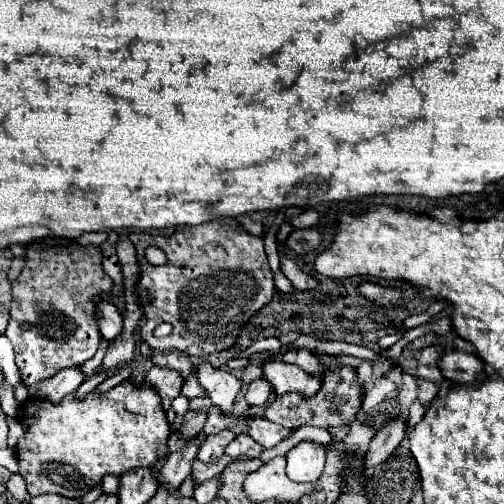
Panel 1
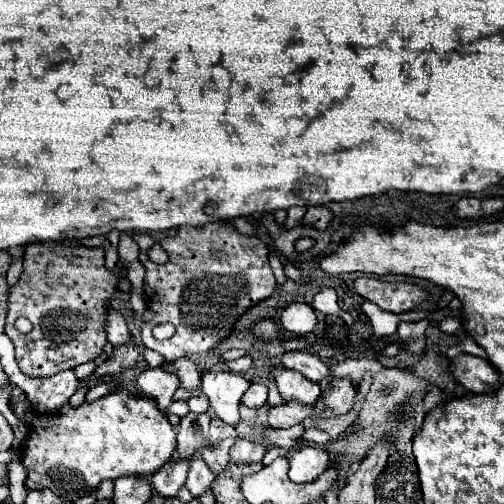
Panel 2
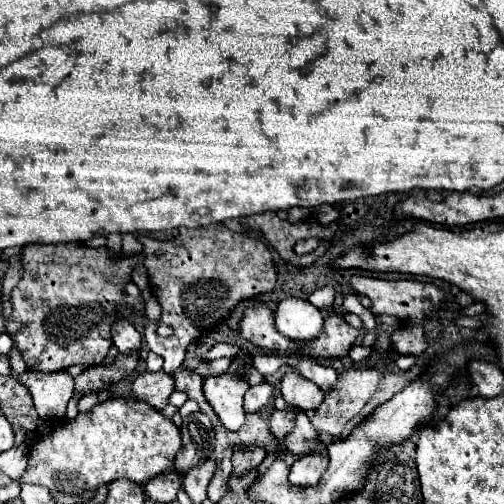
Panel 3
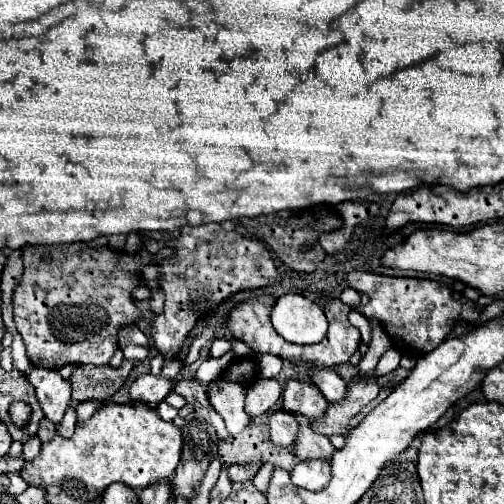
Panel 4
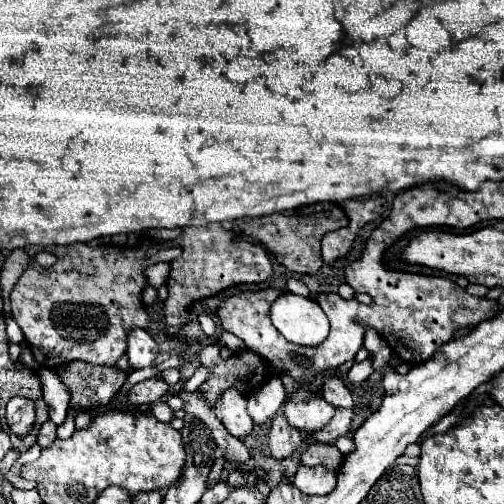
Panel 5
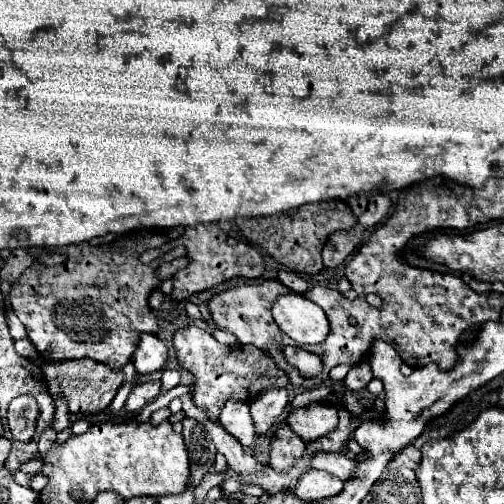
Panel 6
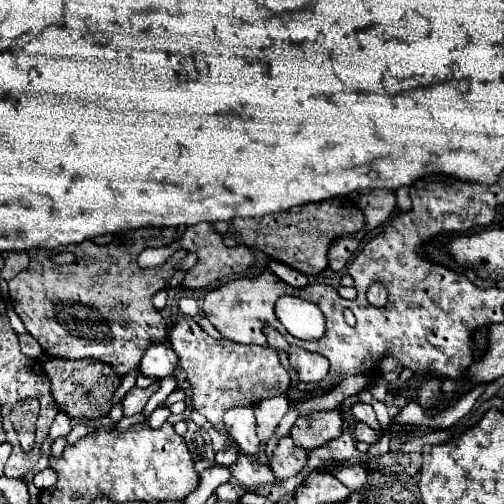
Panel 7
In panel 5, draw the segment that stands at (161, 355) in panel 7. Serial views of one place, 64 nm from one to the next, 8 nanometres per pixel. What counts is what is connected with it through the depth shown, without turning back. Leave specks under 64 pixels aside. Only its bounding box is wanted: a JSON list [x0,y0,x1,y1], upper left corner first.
[126,328,160,370]

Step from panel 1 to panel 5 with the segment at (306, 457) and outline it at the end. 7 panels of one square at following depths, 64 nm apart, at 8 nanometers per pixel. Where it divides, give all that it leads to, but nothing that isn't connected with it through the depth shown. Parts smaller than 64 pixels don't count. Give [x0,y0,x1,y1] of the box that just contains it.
[294,466,336,496]

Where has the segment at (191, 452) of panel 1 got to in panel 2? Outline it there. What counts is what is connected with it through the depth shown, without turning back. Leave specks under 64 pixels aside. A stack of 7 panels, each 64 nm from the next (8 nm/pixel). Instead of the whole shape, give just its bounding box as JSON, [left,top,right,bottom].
[152,460,190,498]

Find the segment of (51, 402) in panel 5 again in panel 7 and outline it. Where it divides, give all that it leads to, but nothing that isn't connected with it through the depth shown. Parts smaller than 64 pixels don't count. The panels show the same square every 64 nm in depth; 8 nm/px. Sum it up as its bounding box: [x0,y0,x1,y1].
[48,412,72,442]

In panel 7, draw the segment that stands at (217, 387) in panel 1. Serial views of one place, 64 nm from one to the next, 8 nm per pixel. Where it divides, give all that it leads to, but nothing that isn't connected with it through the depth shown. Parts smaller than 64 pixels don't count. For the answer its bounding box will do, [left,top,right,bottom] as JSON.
[224,408,260,458]

